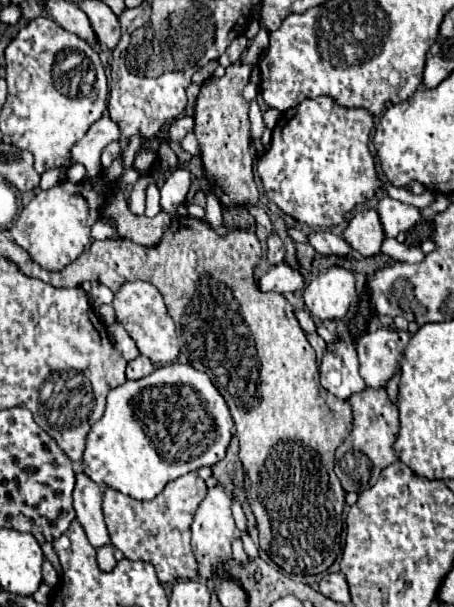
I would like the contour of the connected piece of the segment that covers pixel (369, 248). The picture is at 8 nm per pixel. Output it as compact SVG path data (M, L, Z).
M376 210L356 212L344 232L344 240L362 256L380 254L380 246L384 238L386 234Z

